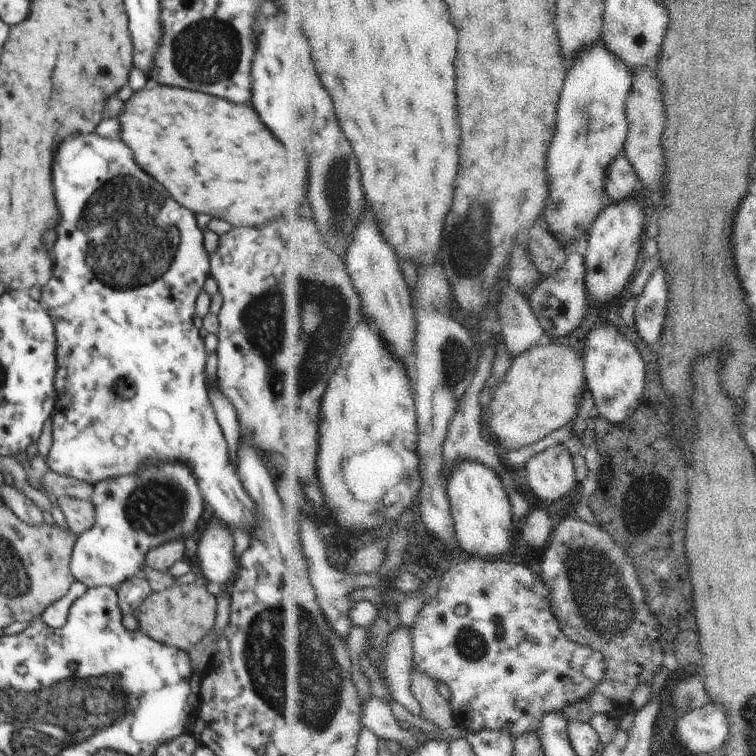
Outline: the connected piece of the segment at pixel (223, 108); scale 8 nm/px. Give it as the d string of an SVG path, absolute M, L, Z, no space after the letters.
M148 82L146 87L141 90L137 90L134 94L126 100L123 104L123 108L116 117L120 123L121 133L120 140L130 146L132 154L134 154L134 162L144 168L144 172L153 176L172 194L172 198L180 204L180 206L186 206L188 210L192 212L204 212L208 216L214 218L221 218L230 222L232 227L234 226L252 226L252 228L258 228L278 216L284 216L284 214L300 214L302 206L308 202L308 194L310 189L310 160L308 158L300 158L300 152L296 148L296 152L290 152L290 148L284 148L276 136L260 122L258 114L248 108L248 106L242 106L242 104L232 104L224 98L216 98L216 96L210 96L210 94L202 94L202 92L194 92L194 90L172 87L170 85L162 85Z

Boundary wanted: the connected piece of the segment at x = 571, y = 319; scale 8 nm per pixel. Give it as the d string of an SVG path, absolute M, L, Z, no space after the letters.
M572 253L568 262L562 266L562 270L544 280L540 288L530 297L534 312L543 324L548 340L566 341L567 337L574 330L578 330L586 320L588 309L592 305L588 300L587 274L586 255Z

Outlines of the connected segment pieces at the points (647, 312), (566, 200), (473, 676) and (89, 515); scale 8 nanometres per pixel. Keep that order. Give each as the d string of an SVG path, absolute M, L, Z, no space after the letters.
M664 266L654 272L636 307L635 329L642 340L648 344L651 352L652 346L664 336L664 328L666 328L666 322L668 322L668 308L670 308L670 302L672 302L672 298L668 298L670 296L670 282L668 282L666 274L668 272L666 272Z
M600 41L596 48L590 48L578 56L570 76L566 80L566 92L562 94L562 108L560 108L560 128L558 140L550 152L550 182L552 182L552 196L545 210L544 222L550 234L562 244L564 250L570 245L577 245L580 240L588 240L594 226L602 218L609 206L604 202L604 196L610 197L608 183L610 168L614 162L624 154L626 141L630 134L630 121L628 120L628 99L632 94L635 73L626 66L622 58L618 58Z
M470 558L456 566L452 565L447 572L441 572L438 582L440 585L438 596L427 607L424 607L417 616L418 622L416 622L416 632L414 632L415 662L418 662L422 672L426 672L437 681L445 682L450 686L452 704L455 710L454 716L461 728L463 727L468 732L510 728L514 740L518 740L520 736L524 736L528 732L538 732L542 723L545 722L546 716L552 712L566 715L566 708L570 708L570 704L580 704L582 700L592 700L594 692L598 692L598 688L602 686L602 679L609 668L605 654L590 646L574 642L562 630L561 621L553 614L550 589L546 586L544 577L540 572L516 563Z
M61 496L57 498L57 501L68 524L68 529L73 534L82 534L94 526L96 510L91 500Z

